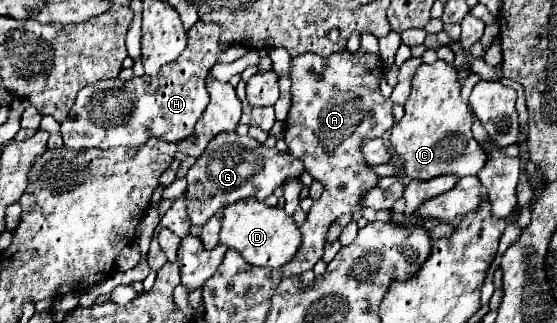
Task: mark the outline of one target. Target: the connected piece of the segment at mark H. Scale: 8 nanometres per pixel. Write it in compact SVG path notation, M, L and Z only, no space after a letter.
M198 21L188 31L188 45L182 51L182 55L164 65L162 71L156 77L134 77L132 81L120 81L120 79L108 79L98 81L82 89L68 113L68 117L62 121L62 137L64 145L76 151L84 151L94 147L98 143L100 149L110 149L118 145L144 145L150 137L166 139L166 141L182 141L194 133L194 125L204 113L208 105L208 89L206 89L206 77L216 63L218 55L226 49L226 45L220 43L220 25L216 23L204 23Z

